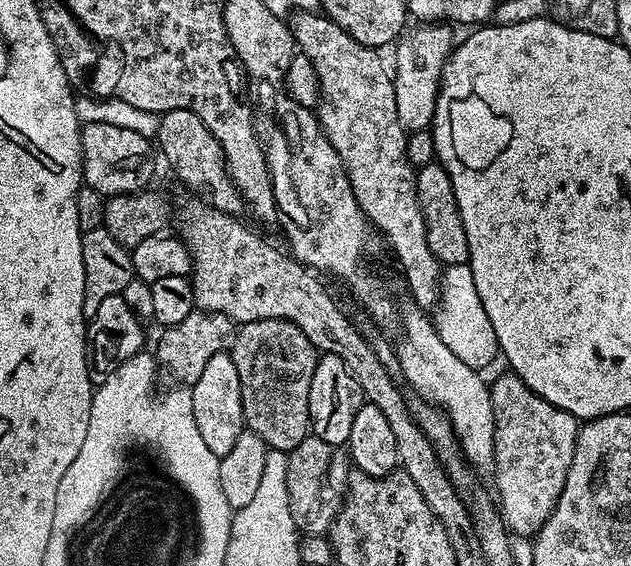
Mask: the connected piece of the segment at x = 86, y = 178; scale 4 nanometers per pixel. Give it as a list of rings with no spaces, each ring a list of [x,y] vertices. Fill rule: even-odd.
[[[93,122],[82,125],[83,182],[97,190],[105,198],[124,196],[130,192],[144,191],[155,176],[157,152],[148,137],[133,130],[121,130],[121,126],[109,126],[109,122]]]

